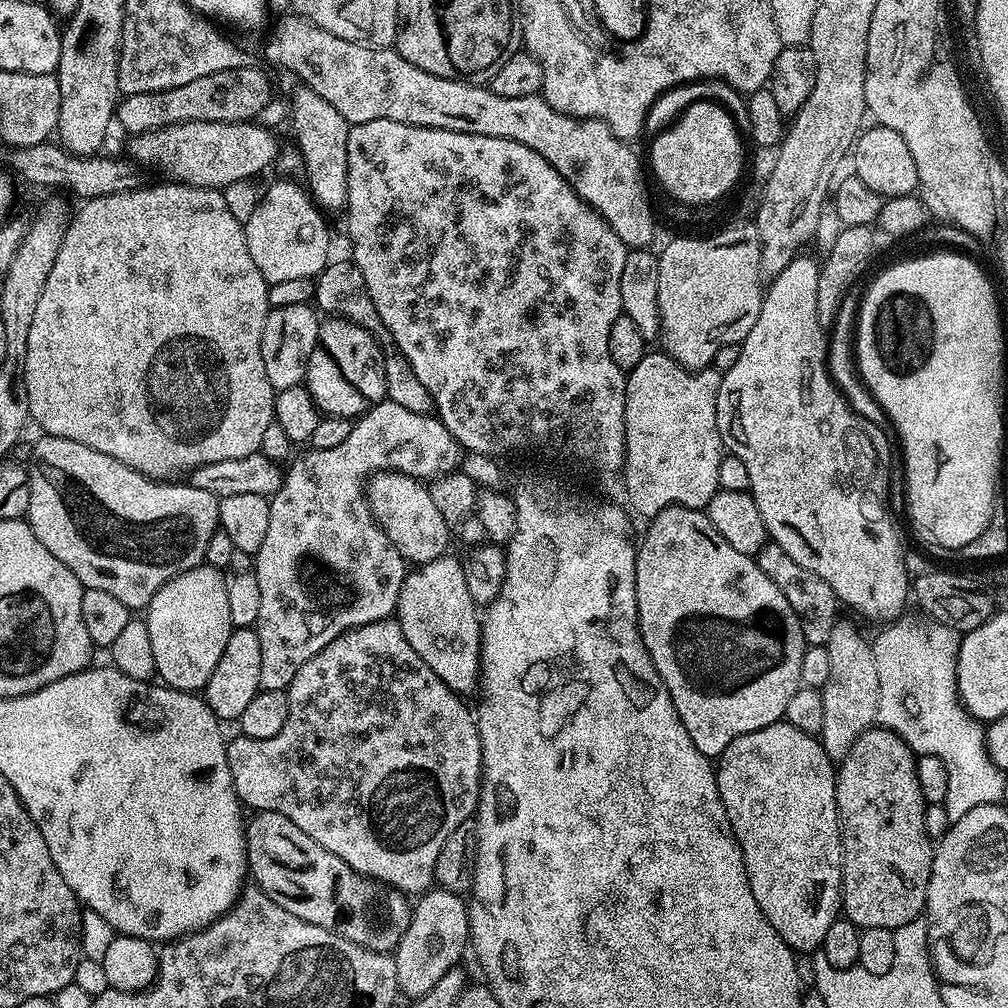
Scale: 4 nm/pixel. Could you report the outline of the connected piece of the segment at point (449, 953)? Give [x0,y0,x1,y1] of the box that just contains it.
[394,886,469,998]

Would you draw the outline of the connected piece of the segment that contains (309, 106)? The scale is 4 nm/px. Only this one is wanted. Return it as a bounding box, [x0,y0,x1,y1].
[290,86,349,212]

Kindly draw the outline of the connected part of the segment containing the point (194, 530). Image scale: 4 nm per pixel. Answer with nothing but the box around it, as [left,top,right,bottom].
[26,434,220,610]

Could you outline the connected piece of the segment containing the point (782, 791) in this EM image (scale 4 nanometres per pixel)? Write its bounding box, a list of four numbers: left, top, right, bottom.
[715,722,842,953]

